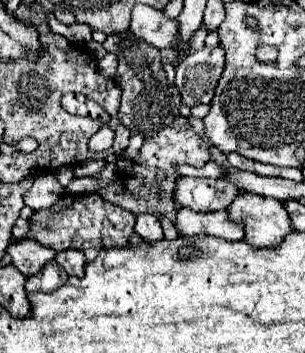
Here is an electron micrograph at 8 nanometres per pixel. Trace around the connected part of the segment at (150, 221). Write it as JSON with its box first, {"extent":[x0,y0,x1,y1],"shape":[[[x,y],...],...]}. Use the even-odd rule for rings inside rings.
{"extent":[134,213,164,243],"shape":[[[150,213],[140,215],[140,217],[136,219],[134,231],[136,231],[136,235],[138,235],[144,243],[154,243],[154,241],[160,241],[160,239],[164,237],[158,217],[154,217],[154,215],[150,215]]]}

